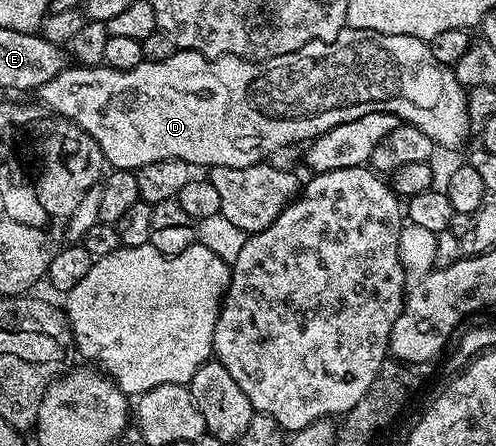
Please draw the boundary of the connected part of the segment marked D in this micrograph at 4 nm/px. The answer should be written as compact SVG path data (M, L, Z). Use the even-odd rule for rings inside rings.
M351 26L344 27L328 44L315 40L297 52L278 54L269 60L211 57L178 50L166 62L145 60L125 72L107 66L68 66L58 78L50 78L38 89L39 103L86 130L112 168L133 170L171 156L193 166L208 164L209 169L254 166L267 161L271 157L268 155L279 148L303 145L334 126L375 112L394 114L444 148L460 148L470 132L468 95L453 69L435 60L429 41Z

